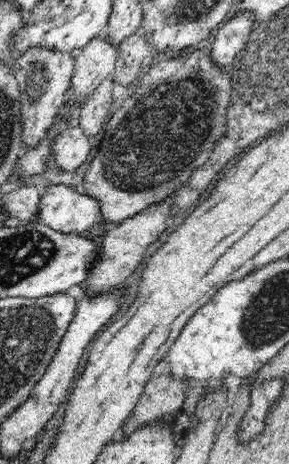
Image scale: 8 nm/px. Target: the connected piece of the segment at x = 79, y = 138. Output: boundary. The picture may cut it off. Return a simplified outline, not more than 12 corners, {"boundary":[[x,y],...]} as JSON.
{"boundary":[[75,123],[51,146],[54,165],[81,167],[91,153],[89,136]]}

